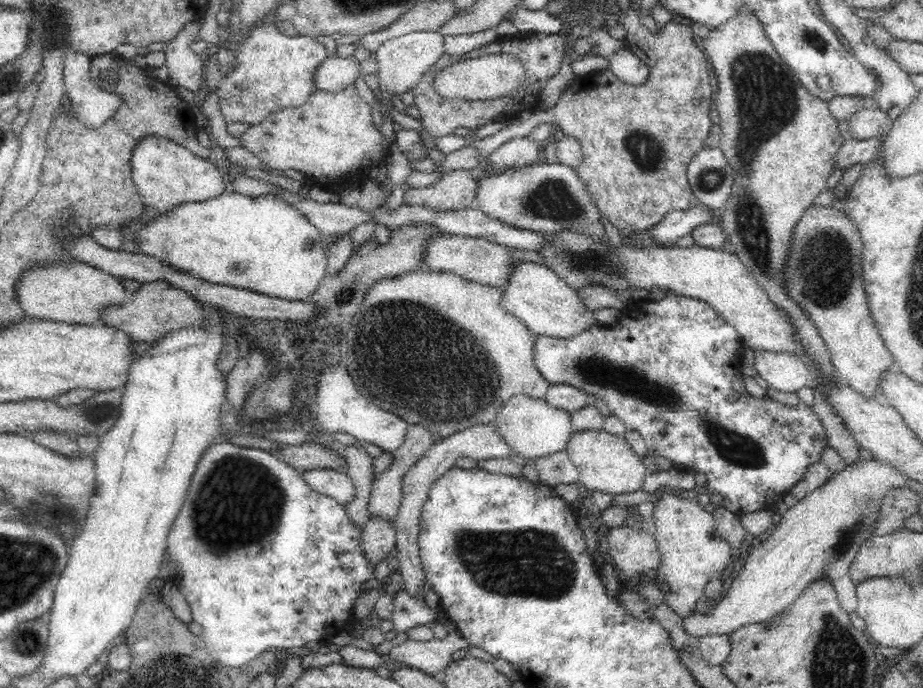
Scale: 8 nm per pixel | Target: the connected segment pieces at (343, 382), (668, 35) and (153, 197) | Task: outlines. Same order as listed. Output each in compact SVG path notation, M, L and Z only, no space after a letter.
M325 360L317 382L316 406L313 409L317 422L310 425L310 428L308 425L302 425L296 430L270 430L262 438L289 446L300 446L302 443L310 442L310 436L314 434L314 430L324 430L330 434L337 432L349 434L361 442L382 447L386 453L394 452L404 444L408 437L409 425L399 416L386 412L383 408L360 396L352 378L344 372L342 366Z
M628 16L624 21L626 48L634 53L647 68L646 82L640 85L625 85L608 68L587 75L580 75L570 82L566 90L551 108L531 110L520 115L513 123L496 134L472 141L478 154L486 158L512 138L524 138L540 124L555 126L559 136L573 138L581 146L582 162L576 168L578 177L590 189L603 218L618 228L624 239L634 239L648 231L665 214L673 210L688 210L699 206L686 178L686 165L695 152L704 148L703 140L712 123L708 110L713 105L714 93L708 80L708 64L695 45L690 26L671 21L656 34L644 28L641 20Z
M146 136L132 152L132 178L145 206L160 216L170 214L180 204L202 203L226 193L226 179L216 167L185 148L157 136Z

